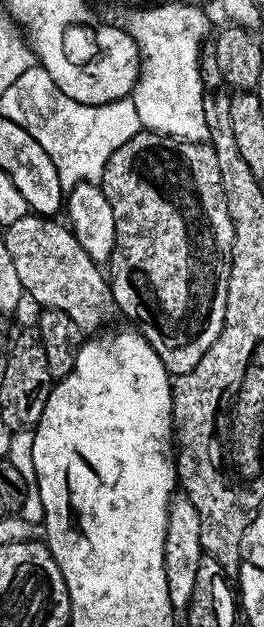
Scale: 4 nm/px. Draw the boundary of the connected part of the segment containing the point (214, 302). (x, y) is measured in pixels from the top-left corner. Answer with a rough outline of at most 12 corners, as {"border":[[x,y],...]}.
{"border":[[138,132],[98,184],[113,306],[169,374],[212,349],[234,227],[211,144]]}

